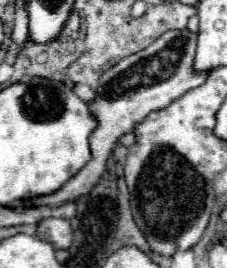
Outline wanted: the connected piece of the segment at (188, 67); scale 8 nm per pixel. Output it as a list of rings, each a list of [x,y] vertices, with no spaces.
[[[173,29],[163,33],[159,39],[155,39],[149,47],[145,47],[139,53],[133,53],[125,59],[121,59],[117,65],[107,69],[101,75],[97,97],[89,103],[89,109],[93,117],[97,119],[97,129],[91,133],[89,143],[91,143],[91,159],[89,163],[73,177],[69,183],[65,183],[59,191],[51,195],[43,195],[33,199],[25,207],[39,207],[39,205],[61,205],[65,201],[73,201],[85,193],[89,193],[99,177],[105,171],[107,159],[117,143],[117,139],[145,119],[151,111],[159,111],[161,107],[167,107],[175,99],[179,99],[183,93],[199,87],[207,79],[205,73],[193,71],[193,59],[195,59],[195,49],[197,49],[197,33],[191,33],[189,29]]]

